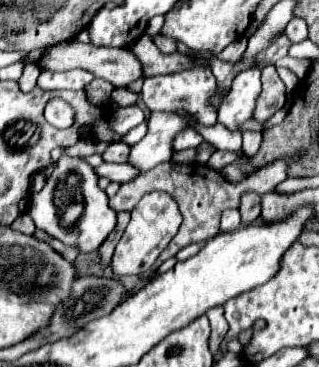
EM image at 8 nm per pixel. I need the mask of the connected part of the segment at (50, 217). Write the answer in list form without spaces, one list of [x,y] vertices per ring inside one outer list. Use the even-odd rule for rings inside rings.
[[[63,147],[63,155],[55,163],[53,173],[47,177],[45,187],[41,191],[37,191],[35,195],[31,195],[29,205],[27,205],[27,213],[31,215],[31,219],[35,221],[35,225],[39,229],[43,229],[49,235],[57,237],[65,245],[77,245],[81,253],[89,253],[89,251],[97,249],[105,241],[105,237],[111,233],[111,229],[117,223],[115,221],[115,211],[111,211],[111,207],[109,207],[109,197],[97,185],[97,181],[99,181],[99,175],[95,173],[95,169],[85,159],[71,157],[67,153],[67,149]],[[63,199],[71,199],[71,201],[83,203],[83,213],[81,213],[81,217],[71,227],[63,227],[61,225],[59,203]]]

